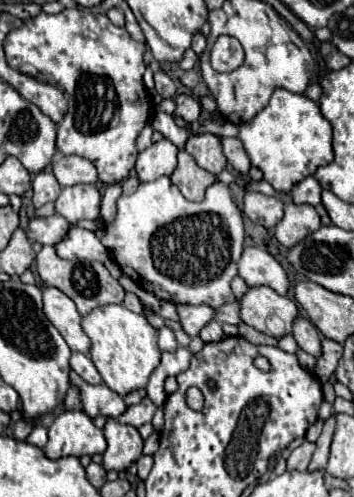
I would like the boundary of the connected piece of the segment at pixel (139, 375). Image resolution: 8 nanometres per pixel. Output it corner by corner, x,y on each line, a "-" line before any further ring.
103,305
87,313
81,327
91,339
89,357
95,363
103,383
111,391
123,397
131,389
141,389
147,385
151,371
155,365
159,365
161,351
157,347
157,331
147,323
143,315
131,313
123,305

